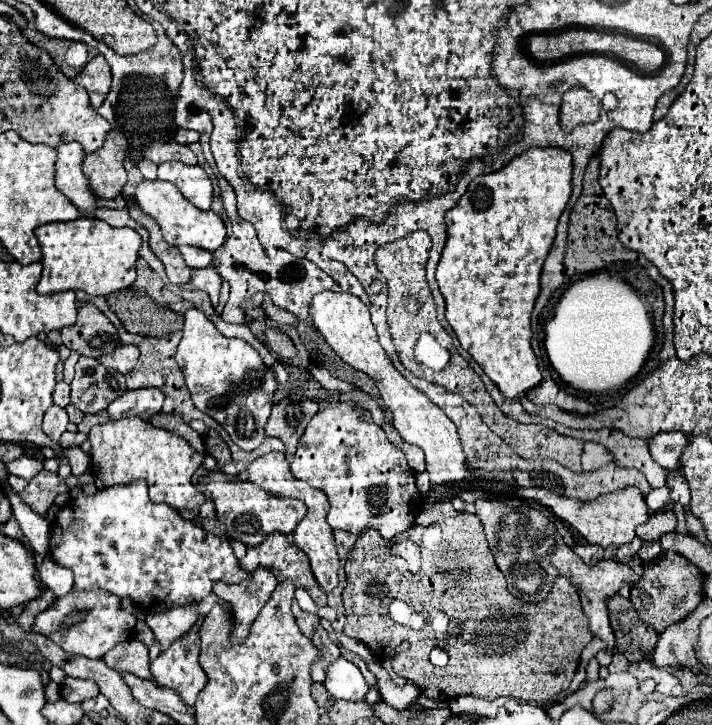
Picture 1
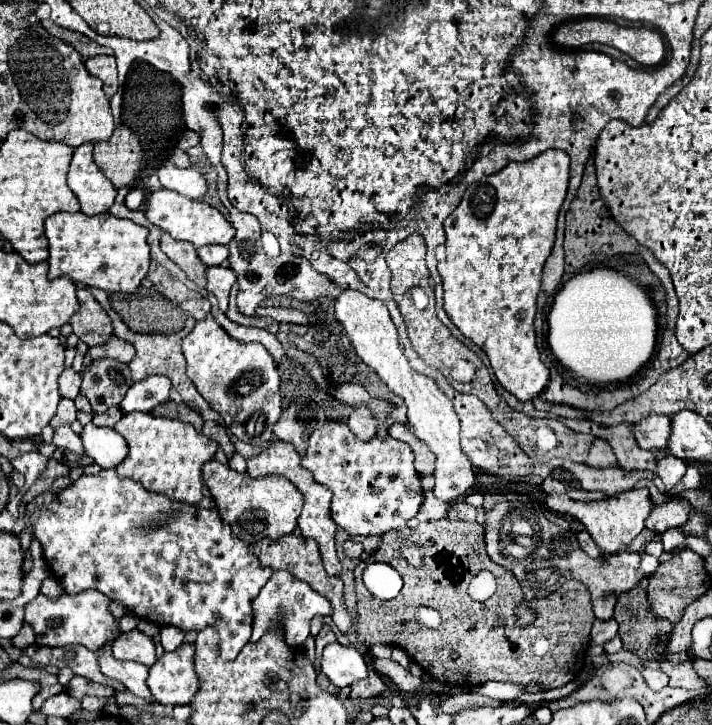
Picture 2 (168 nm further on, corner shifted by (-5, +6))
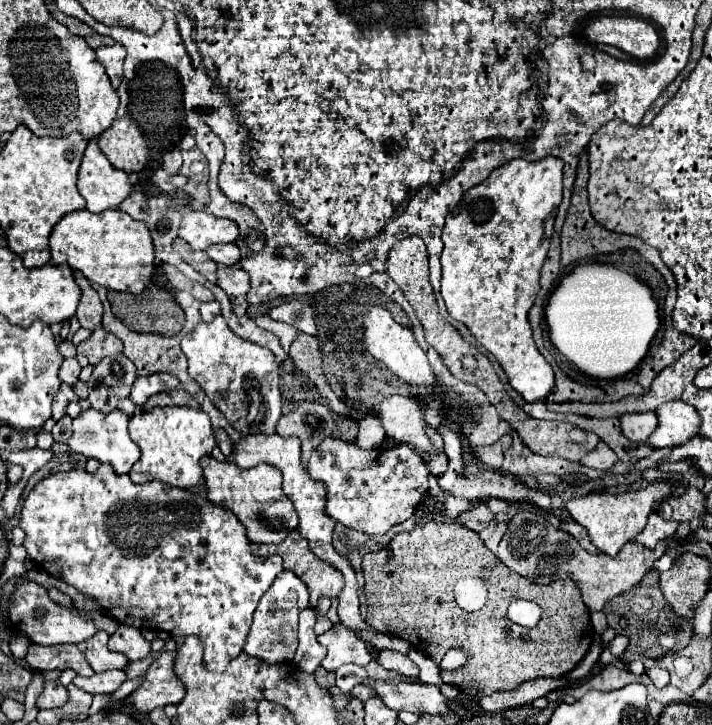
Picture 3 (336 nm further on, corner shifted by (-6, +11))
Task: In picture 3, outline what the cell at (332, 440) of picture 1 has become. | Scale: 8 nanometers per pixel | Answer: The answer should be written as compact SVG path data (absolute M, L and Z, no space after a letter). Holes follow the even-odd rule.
M327 437L311 453L307 471L327 485L327 513L345 527L383 535L393 525L407 521L427 493L427 467L407 443L389 449L361 449L355 443Z

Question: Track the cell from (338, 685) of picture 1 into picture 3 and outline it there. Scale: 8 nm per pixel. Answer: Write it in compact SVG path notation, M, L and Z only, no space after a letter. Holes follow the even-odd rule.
M333 625L327 633L319 635L319 643L327 649L327 657L321 661L327 671L337 671L349 663L367 665L371 661L367 645L345 625Z

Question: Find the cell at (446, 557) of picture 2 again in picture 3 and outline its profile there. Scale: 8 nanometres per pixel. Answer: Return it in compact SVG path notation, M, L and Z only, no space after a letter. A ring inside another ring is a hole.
M429 521L417 525L411 531L397 533L389 545L375 553L363 555L365 599L367 617L365 623L385 635L407 639L415 651L431 657L437 665L449 649L461 649L469 655L469 661L453 671L441 669L441 679L459 687L469 699L495 693L501 689L515 689L517 685L537 677L563 677L573 671L593 643L593 627L589 623L589 609L581 599L579 585L571 579L555 581L551 585L535 585L527 577L505 567L479 539L479 535L459 523ZM489 569L489 579L483 581L481 571ZM527 597L541 605L543 615L537 627L525 629L507 619L507 607L511 599Z

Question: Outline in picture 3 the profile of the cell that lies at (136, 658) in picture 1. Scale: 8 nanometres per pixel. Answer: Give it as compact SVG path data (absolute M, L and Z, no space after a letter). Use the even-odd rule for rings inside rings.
M119 625L119 629L109 637L109 649L127 655L129 661L137 661L151 653L151 643L141 635L139 629Z

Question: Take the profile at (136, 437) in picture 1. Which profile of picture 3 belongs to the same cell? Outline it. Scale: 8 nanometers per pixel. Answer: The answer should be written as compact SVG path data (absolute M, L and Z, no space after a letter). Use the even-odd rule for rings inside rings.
M155 407L153 411L137 411L129 417L129 435L141 449L139 461L135 461L129 471L131 481L161 481L179 489L195 487L201 481L203 471L199 459L209 455L217 445L207 413L191 407Z

